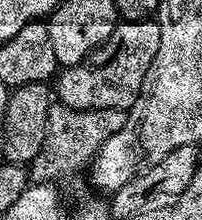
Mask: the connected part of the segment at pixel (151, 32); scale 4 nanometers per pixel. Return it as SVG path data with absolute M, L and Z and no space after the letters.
M120 20L113 35L109 35L109 39L93 50L85 61L68 65L58 74L58 100L74 109L130 110L132 103L139 97L141 83L145 83L145 71L149 71L149 63L153 63L157 47L161 47L158 20Z

